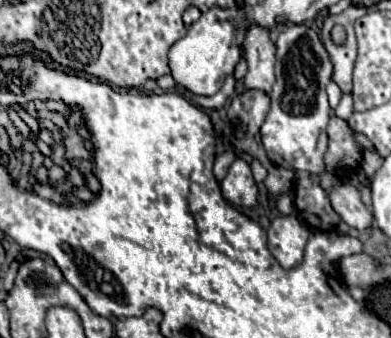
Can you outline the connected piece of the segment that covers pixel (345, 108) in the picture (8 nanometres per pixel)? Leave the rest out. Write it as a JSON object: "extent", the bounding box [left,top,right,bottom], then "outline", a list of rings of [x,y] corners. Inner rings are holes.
{"extent":[334,95,352,119],"outline":[[[344,95],[342,99],[340,99],[340,103],[338,103],[338,107],[336,107],[336,111],[334,111],[340,119],[348,119],[350,115],[352,115],[352,97],[350,95]]]}

